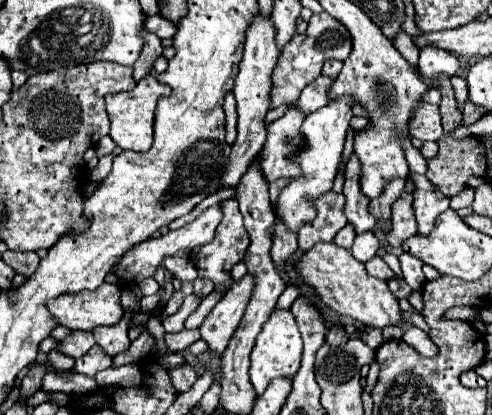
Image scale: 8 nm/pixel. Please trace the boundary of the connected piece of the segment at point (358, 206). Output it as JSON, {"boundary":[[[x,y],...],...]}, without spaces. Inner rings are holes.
{"boundary":[[[351,154],[349,162],[345,166],[343,194],[347,198],[345,216],[355,226],[357,234],[369,232],[375,226],[375,218],[369,214],[369,200],[367,200],[367,196],[363,196],[363,192],[359,188],[359,176],[361,176],[359,158],[355,154]]]}

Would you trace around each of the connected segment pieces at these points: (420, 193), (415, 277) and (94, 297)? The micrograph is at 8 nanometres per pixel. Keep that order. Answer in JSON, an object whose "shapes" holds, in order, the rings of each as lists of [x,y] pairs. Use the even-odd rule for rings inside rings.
{"shapes":[[[[415,190],[413,192],[413,210],[419,224],[419,234],[429,234],[435,218],[449,208],[449,198],[441,192],[427,192],[427,190]]],[[[401,252],[399,254],[399,262],[401,262],[401,270],[403,270],[403,276],[405,276],[405,282],[413,288],[413,290],[421,290],[423,282],[425,282],[425,276],[423,276],[423,262],[407,252]]],[[[103,282],[97,290],[63,294],[47,302],[49,312],[61,326],[91,332],[97,326],[113,326],[123,318],[121,288]]]]}

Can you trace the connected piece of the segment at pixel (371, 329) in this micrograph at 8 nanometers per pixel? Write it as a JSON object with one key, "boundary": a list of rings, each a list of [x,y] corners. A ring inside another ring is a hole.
{"boundary":[[[366,326],[362,331],[360,338],[374,350],[379,348],[384,342],[382,330],[374,326]]]}

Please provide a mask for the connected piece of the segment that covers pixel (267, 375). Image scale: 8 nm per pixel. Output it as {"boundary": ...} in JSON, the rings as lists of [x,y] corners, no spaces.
{"boundary":[[[275,308],[275,312],[271,312],[269,320],[263,324],[263,328],[255,340],[255,346],[251,350],[249,376],[251,376],[251,384],[255,386],[255,392],[263,394],[263,390],[269,386],[269,382],[277,376],[293,378],[301,364],[301,352],[303,352],[303,342],[301,342],[301,334],[295,324],[295,318],[291,316],[291,310]]]}

